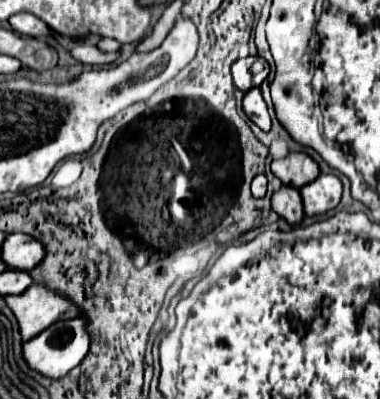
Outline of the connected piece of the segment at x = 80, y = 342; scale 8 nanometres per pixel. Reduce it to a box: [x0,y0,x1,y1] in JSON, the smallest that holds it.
[23,317,91,379]

